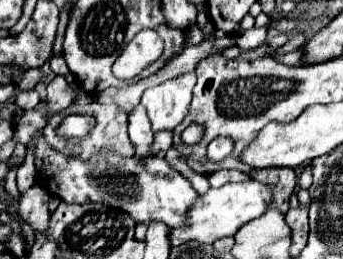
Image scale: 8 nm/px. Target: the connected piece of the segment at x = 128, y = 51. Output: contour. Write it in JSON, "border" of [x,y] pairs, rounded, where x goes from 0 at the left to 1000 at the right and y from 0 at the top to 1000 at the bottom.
{"border":[[[414,116],[338,224],[327,278],[350,309],[385,309],[449,232],[461,232],[472,201],[478,201],[472,147],[449,116]]]}

